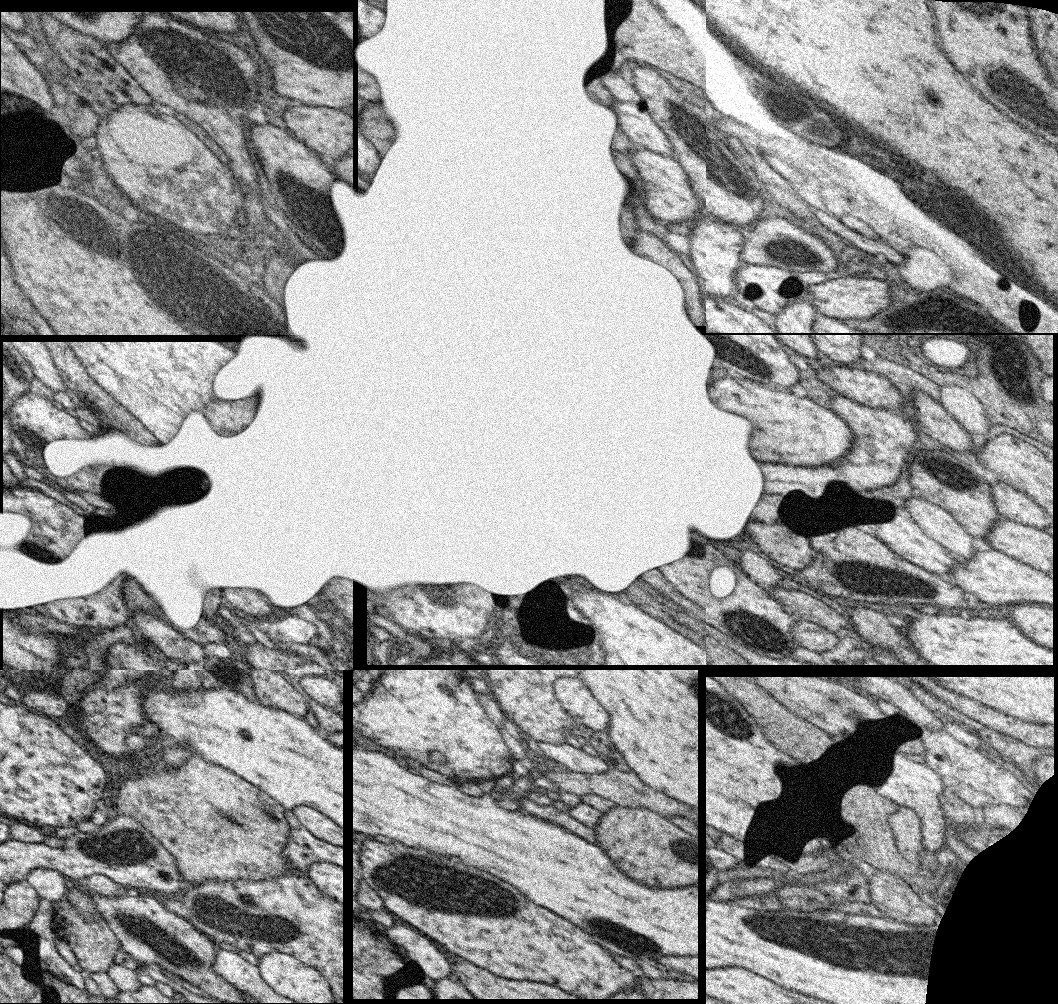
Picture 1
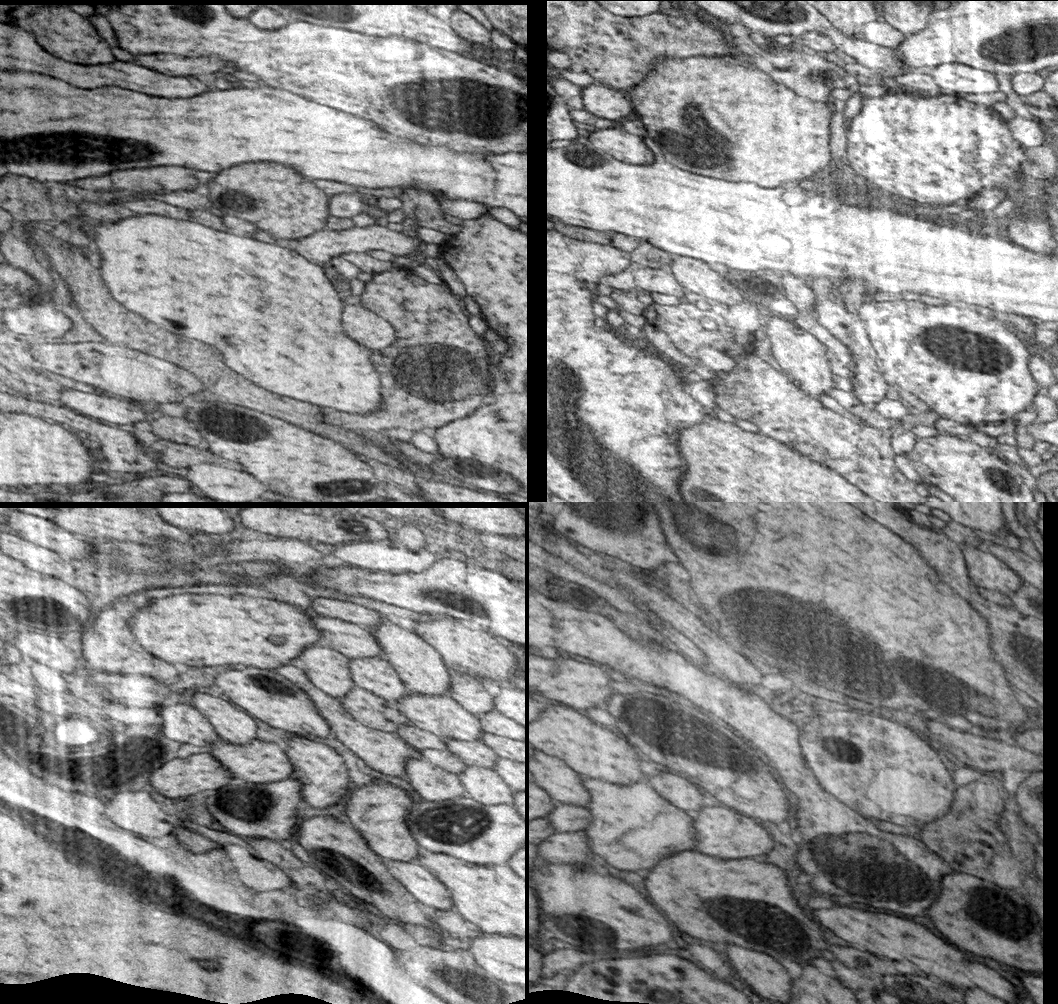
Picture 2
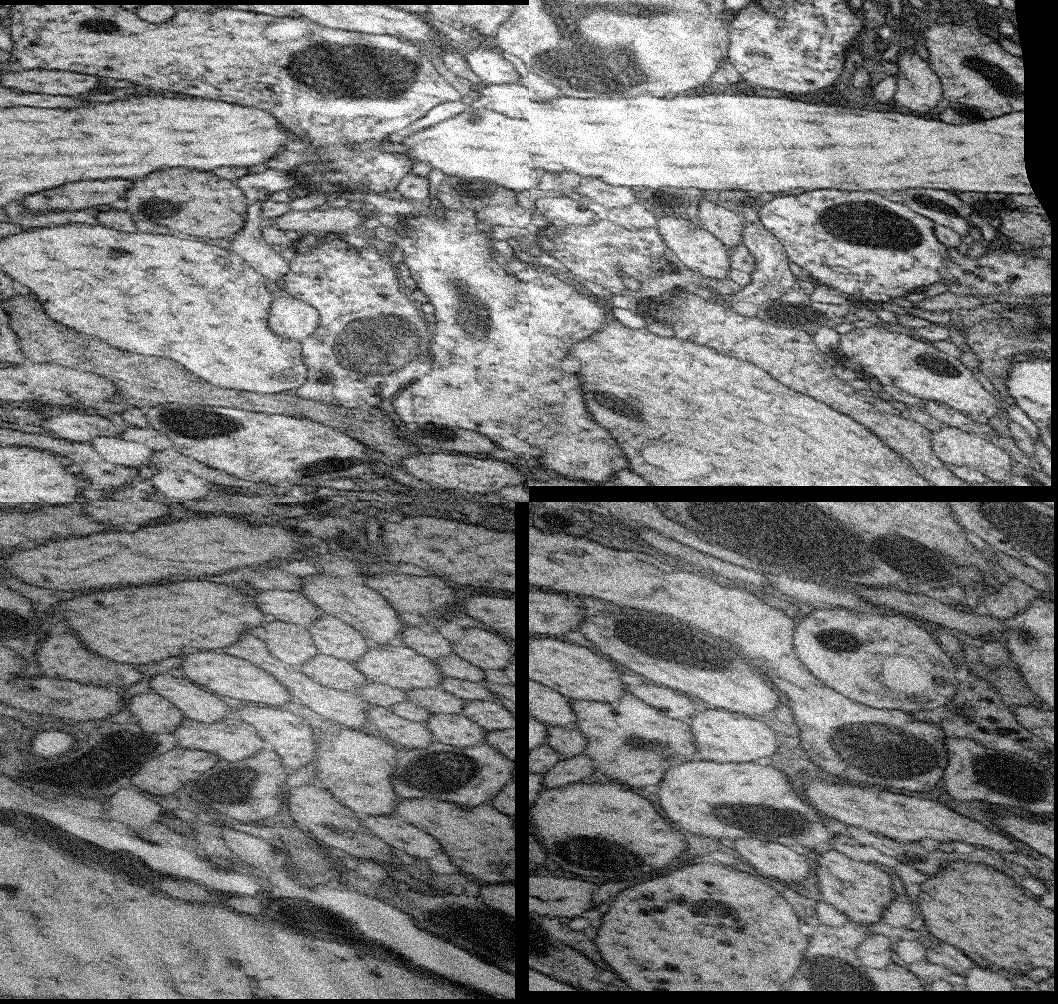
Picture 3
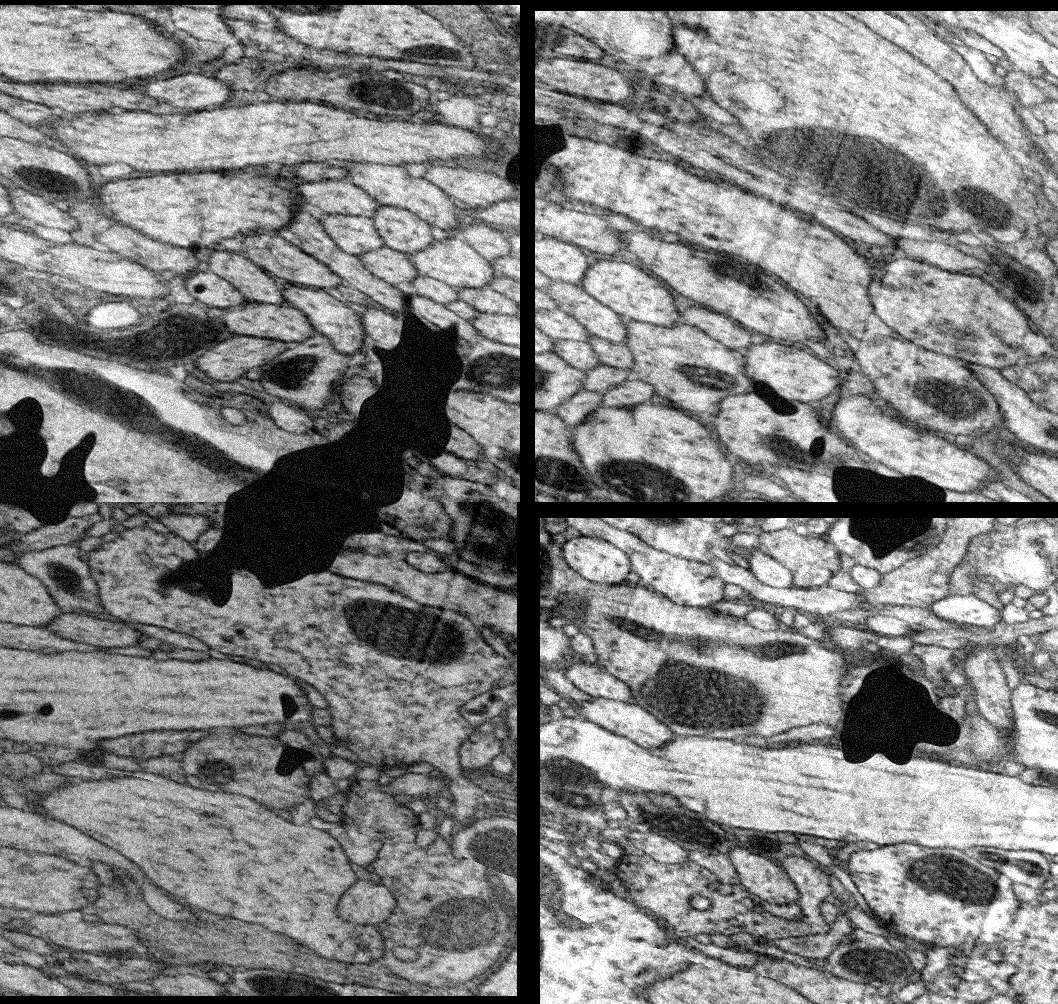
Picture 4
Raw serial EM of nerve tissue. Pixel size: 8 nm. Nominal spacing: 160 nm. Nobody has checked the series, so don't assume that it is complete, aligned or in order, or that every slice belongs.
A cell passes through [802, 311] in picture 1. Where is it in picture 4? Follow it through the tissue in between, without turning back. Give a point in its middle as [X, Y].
[252, 283]

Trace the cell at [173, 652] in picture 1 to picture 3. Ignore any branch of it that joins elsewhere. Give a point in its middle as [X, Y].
[772, 277]

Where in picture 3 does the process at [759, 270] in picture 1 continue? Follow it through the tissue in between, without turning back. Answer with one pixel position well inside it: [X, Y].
[234, 740]

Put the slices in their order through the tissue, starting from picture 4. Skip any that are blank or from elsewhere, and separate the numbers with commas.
4, 3, 2, 1

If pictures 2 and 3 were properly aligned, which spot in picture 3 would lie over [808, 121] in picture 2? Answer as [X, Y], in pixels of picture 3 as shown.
[683, 26]

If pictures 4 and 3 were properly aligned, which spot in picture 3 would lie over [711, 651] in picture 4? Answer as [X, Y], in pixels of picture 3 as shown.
[612, 15]

